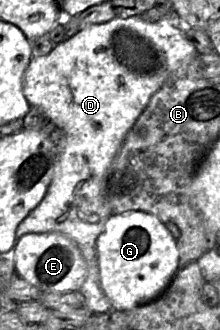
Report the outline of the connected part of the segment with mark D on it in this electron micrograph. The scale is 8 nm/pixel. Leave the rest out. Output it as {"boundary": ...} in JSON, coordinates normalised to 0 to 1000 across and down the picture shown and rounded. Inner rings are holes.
{"boundary":[[[527,48],[482,70],[418,73],[395,79],[327,112],[295,118],[273,133],[250,136],[214,170],[141,176],[141,185],[109,221],[105,285],[114,297],[141,324],[182,327],[227,361],[227,367],[286,397],[291,452],[255,494],[232,555],[200,600],[77,685],[73,727],[91,724],[105,712],[127,706],[227,703],[268,703],[327,724],[359,748],[395,803],[391,839],[368,873],[359,876],[359,885],[368,885],[368,891],[382,897],[391,933],[414,948],[473,948],[486,945],[491,936],[491,918],[482,915],[455,873],[455,827],[436,761],[441,721],[464,703],[482,673],[509,655],[500,621],[477,585],[486,524],[509,500],[518,479],[541,461],[577,403],[668,321],[686,291],[768,242],[800,242],[832,233],[845,224],[859,194],[895,170],[909,167],[886,139],[850,115],[841,91],[795,82],[750,61],[727,61],[718,67],[673,67],[659,64],[641,48],[600,48],[586,55],[545,55]]]}

